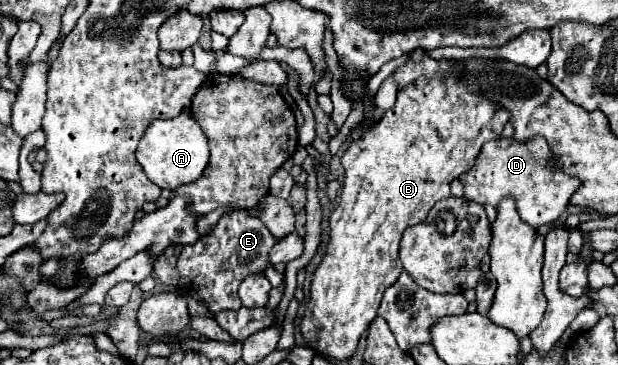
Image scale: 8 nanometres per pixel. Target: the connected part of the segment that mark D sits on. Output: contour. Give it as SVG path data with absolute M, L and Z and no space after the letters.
M541 135L529 141L517 141L513 137L489 141L477 155L477 163L463 177L459 177L465 189L465 197L479 201L481 205L489 203L493 207L497 207L503 197L515 197L517 211L525 223L531 227L553 223L561 213L567 211L569 199L581 181L559 169L551 155L553 151Z

